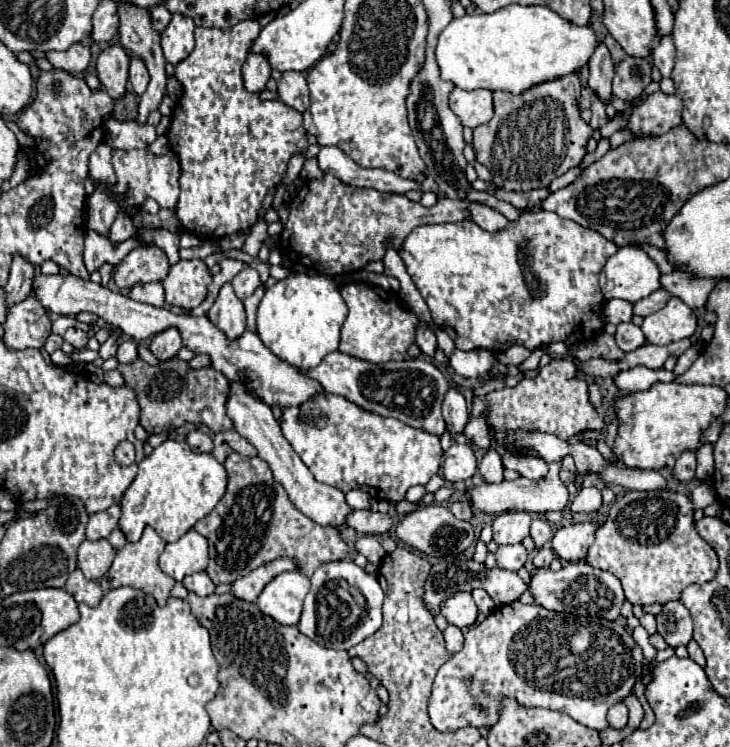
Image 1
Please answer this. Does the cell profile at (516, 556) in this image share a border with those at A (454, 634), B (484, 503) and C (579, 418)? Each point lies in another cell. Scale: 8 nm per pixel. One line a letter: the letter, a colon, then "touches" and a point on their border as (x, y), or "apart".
A: apart
B: apart
C: apart

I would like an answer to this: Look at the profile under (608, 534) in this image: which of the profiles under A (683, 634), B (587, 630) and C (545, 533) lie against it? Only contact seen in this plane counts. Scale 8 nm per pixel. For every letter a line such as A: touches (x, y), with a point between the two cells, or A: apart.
A: touches (671, 600)
B: apart
C: apart

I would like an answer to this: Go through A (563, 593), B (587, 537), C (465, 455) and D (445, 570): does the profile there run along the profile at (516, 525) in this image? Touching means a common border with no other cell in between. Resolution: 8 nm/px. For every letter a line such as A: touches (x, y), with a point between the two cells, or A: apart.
A: apart
B: apart
C: apart
D: apart

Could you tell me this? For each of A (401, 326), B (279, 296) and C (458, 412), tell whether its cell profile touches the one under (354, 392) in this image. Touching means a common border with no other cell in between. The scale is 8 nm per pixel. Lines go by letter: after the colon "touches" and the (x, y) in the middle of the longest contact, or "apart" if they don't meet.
A: touches (368, 360)
B: touches (320, 362)
C: touches (441, 407)

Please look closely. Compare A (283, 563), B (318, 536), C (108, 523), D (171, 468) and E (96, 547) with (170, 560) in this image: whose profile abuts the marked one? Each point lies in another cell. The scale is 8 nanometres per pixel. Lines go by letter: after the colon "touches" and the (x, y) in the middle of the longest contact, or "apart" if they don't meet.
A: apart
B: touches (207, 544)
C: apart
D: touches (180, 536)
E: apart

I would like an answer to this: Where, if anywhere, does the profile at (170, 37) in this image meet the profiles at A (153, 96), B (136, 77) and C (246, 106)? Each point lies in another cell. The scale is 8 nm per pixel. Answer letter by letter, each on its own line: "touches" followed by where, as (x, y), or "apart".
A: touches (162, 50)
B: apart
C: touches (191, 51)

